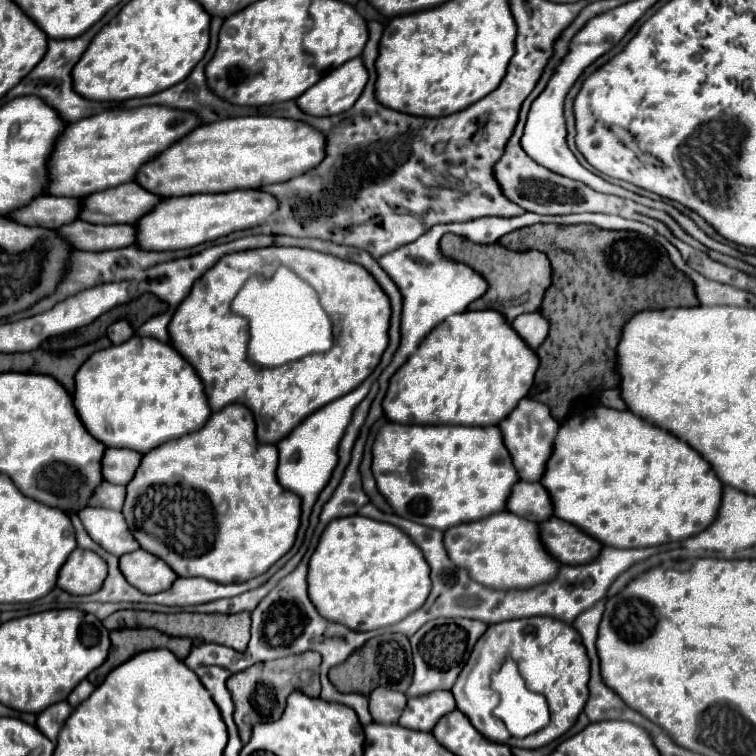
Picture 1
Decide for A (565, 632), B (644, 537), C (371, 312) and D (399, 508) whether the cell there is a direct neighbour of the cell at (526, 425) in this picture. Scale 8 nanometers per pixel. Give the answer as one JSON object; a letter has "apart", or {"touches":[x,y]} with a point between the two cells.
{"A":"apart","B":{"touches":[551,453]},"C":"apart","D":{"touches":[508,451]}}

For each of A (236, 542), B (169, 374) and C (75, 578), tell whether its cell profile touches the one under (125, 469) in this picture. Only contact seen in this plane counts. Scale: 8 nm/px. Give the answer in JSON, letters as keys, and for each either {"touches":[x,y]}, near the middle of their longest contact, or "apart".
{"A":{"touches":[135,470]},"B":{"touches":[125,448]},"C":"apart"}

